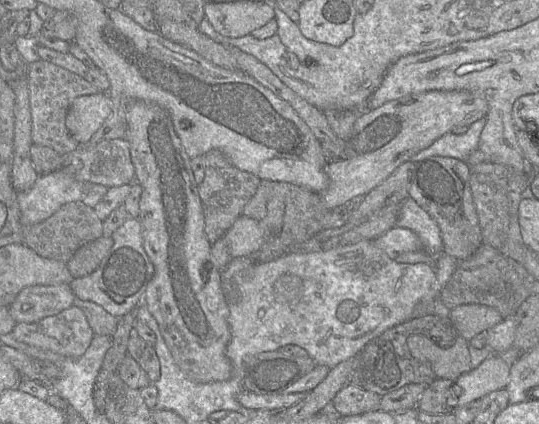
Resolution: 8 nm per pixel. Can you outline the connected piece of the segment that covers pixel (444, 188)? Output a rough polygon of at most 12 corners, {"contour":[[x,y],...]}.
{"contour":[[432,156],[413,166],[408,197],[437,223],[443,252],[482,244],[471,167]]}

